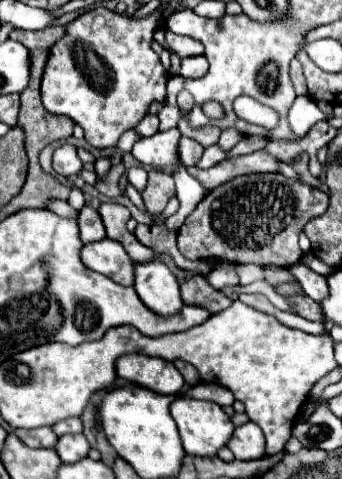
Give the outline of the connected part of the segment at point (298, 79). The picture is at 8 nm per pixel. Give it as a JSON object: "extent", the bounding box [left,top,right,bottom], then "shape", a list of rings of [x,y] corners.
{"extent":[290,59,308,95],"shape":[[[296,59],[290,63],[290,77],[292,77],[292,83],[294,83],[296,95],[306,95],[308,89],[306,89],[306,81],[304,81],[304,75],[302,75],[302,65]]]}

